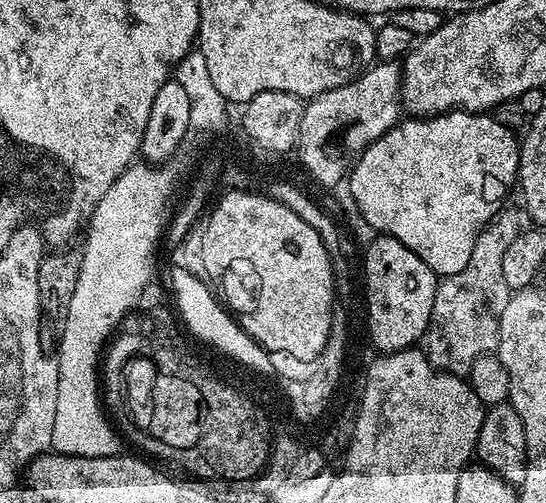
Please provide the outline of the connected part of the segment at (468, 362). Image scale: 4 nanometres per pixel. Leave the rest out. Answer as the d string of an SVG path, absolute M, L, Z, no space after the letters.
M508 208L501 209L478 236L474 252L470 252L470 264L462 272L441 277L436 283L432 326L440 333L440 346L456 376L467 375L478 356L493 353L499 347L502 308L506 308L510 297L502 273L502 255L521 232L521 215L517 214Z

